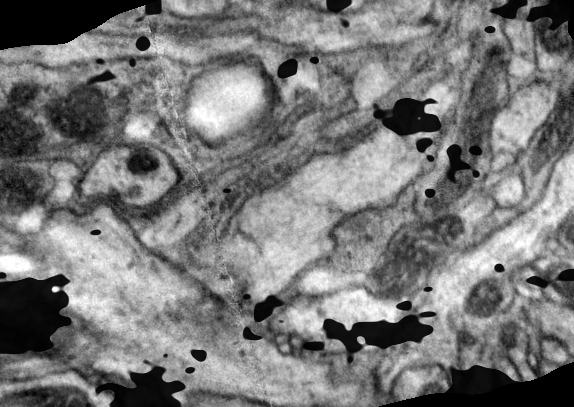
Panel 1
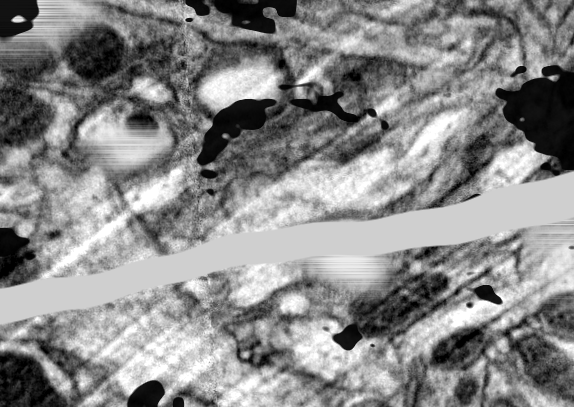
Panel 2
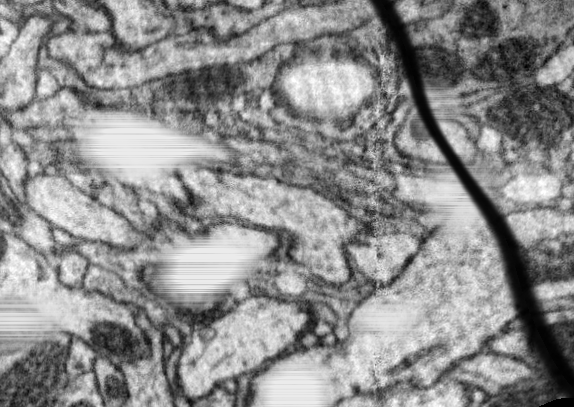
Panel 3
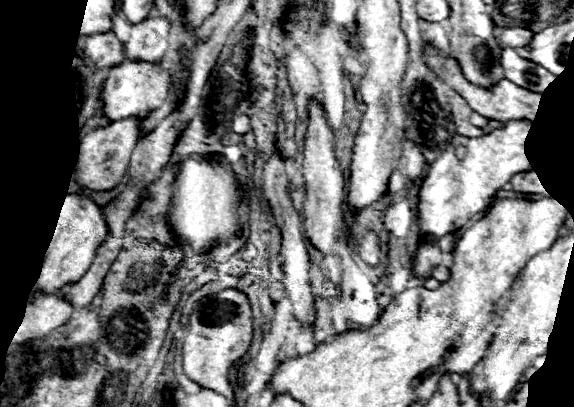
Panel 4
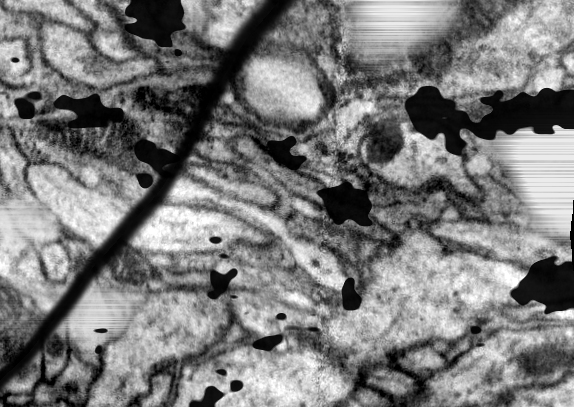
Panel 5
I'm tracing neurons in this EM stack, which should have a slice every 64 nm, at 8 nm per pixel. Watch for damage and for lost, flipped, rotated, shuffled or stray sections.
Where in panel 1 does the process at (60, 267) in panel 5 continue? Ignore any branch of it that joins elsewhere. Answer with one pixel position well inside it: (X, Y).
(510, 191)

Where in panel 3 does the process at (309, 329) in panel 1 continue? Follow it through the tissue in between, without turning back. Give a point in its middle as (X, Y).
(240, 342)

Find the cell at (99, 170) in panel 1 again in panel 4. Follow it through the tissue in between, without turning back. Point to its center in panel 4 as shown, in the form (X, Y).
(221, 331)

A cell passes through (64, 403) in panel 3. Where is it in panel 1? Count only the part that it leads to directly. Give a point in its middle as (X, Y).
(554, 352)

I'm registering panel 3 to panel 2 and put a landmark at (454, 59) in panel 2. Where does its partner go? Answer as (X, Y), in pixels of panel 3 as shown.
(107, 77)

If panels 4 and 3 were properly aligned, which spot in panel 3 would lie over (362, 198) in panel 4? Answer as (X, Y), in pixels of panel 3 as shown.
(279, 245)

